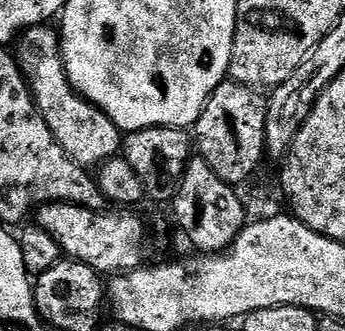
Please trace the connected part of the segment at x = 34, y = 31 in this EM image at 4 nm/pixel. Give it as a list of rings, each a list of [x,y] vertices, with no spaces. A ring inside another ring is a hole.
[[[53,25],[32,26],[17,39],[16,57],[22,73],[34,95],[34,103],[48,124],[52,136],[76,160],[76,164],[97,168],[123,149],[124,134],[98,106],[93,106],[83,94],[74,91],[68,72],[62,63],[62,39]]]

